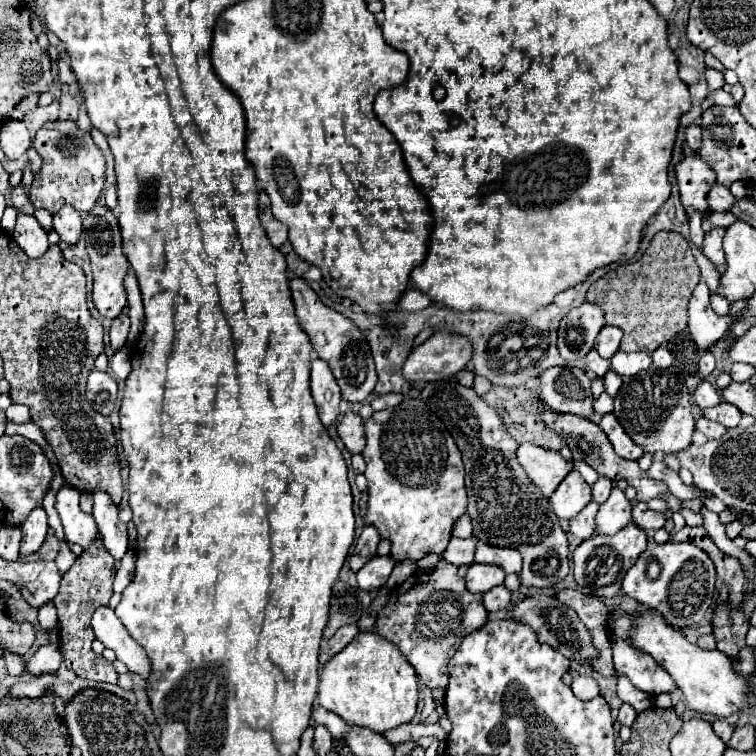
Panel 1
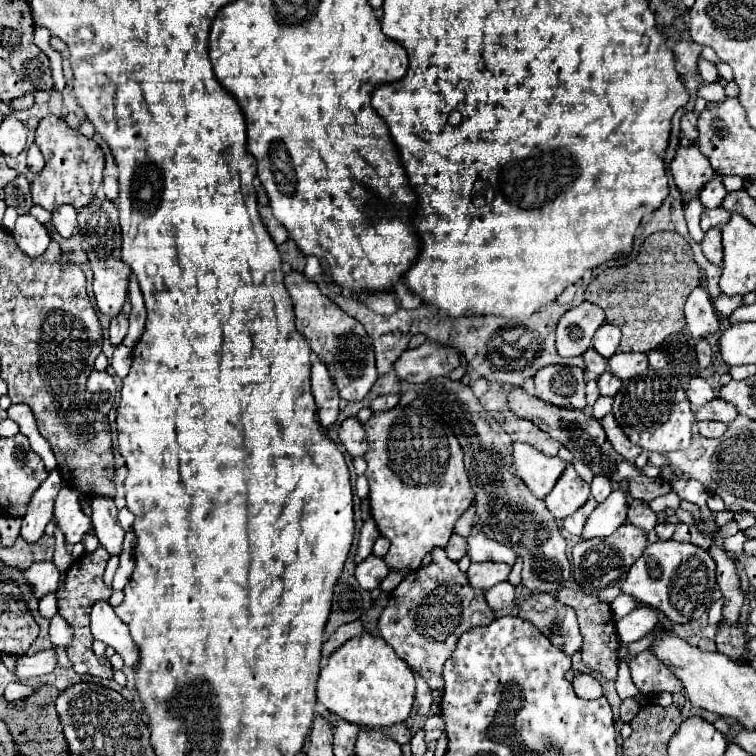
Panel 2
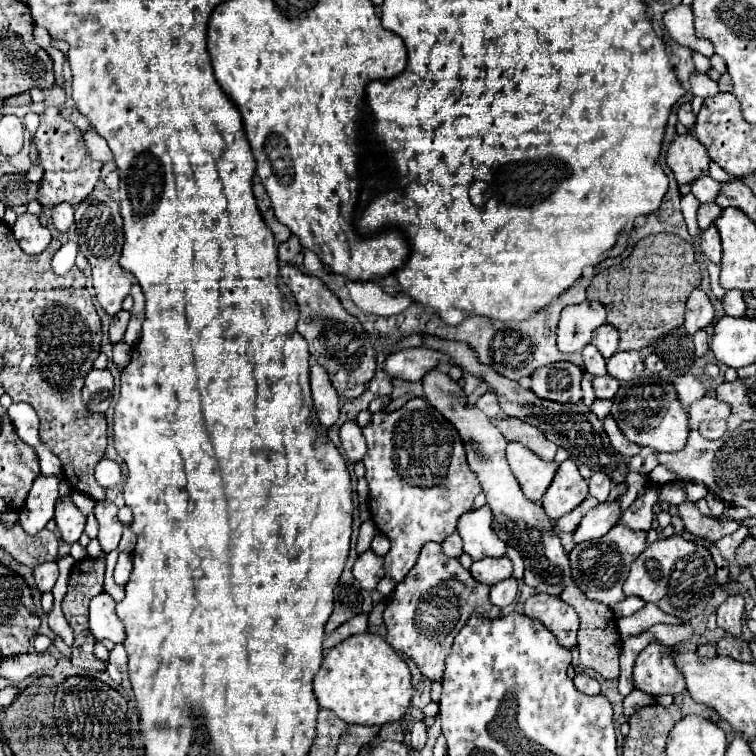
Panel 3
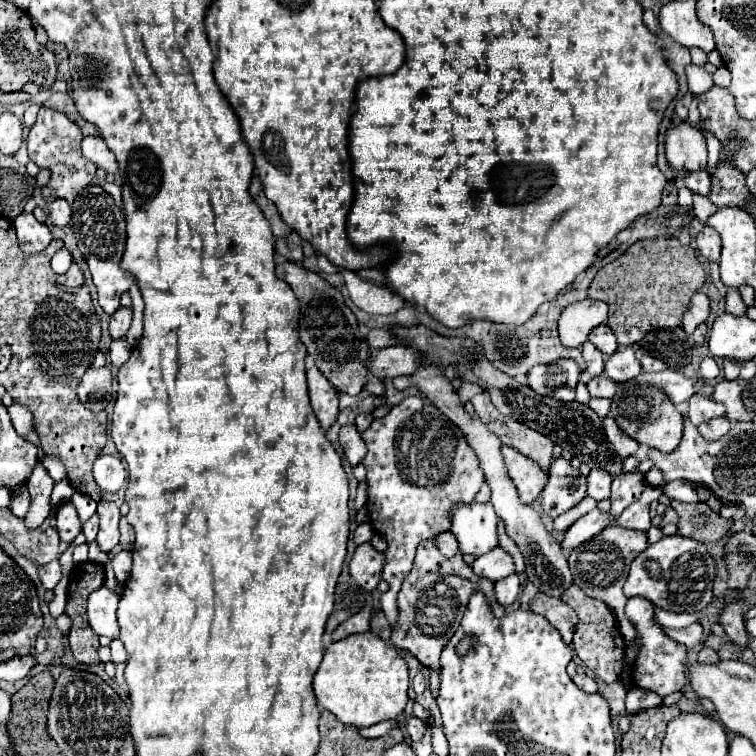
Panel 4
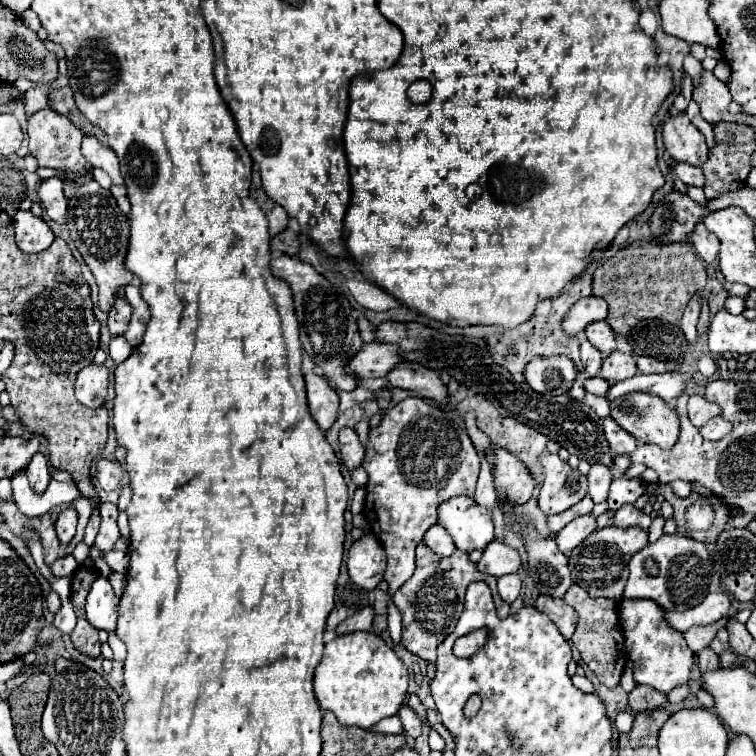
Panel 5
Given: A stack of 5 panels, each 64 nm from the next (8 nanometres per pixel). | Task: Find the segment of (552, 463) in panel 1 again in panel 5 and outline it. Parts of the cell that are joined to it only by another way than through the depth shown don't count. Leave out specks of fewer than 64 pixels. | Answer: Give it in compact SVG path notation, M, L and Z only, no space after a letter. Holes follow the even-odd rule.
M496 448L494 462L494 488L512 506L520 506L532 498L536 480L522 460L512 456L504 448Z

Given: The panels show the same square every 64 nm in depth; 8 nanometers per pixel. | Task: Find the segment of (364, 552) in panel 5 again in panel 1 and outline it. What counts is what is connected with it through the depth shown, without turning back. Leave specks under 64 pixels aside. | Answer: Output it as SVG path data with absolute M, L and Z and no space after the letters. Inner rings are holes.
M374 556L370 562L366 562L358 572L358 586L364 590L376 590L382 588L394 568L394 560L390 556Z

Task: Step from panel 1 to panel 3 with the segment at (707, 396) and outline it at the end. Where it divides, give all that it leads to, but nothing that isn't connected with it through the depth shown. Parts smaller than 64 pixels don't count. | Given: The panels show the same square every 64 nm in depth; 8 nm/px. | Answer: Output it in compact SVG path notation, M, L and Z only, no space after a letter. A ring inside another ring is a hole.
M678 376L678 378L672 380L672 384L674 384L676 392L678 392L680 402L684 402L688 406L708 394L704 382L698 376Z

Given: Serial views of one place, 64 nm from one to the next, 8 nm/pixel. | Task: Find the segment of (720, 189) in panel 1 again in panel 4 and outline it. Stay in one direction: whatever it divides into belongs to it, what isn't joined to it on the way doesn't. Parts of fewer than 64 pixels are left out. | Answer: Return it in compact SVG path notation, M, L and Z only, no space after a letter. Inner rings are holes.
M702 170L702 172L690 172L690 174L682 176L682 180L684 180L686 188L690 188L692 192L708 196L708 192L710 192L710 174L706 170Z

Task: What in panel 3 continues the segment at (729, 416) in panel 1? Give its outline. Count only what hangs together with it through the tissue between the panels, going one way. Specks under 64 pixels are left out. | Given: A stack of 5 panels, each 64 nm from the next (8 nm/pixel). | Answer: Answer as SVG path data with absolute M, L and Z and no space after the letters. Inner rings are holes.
M710 396L698 400L690 406L690 420L692 422L704 422L704 420L714 420L714 418L726 420L728 416L730 416L728 404L716 400L716 398L710 398Z

